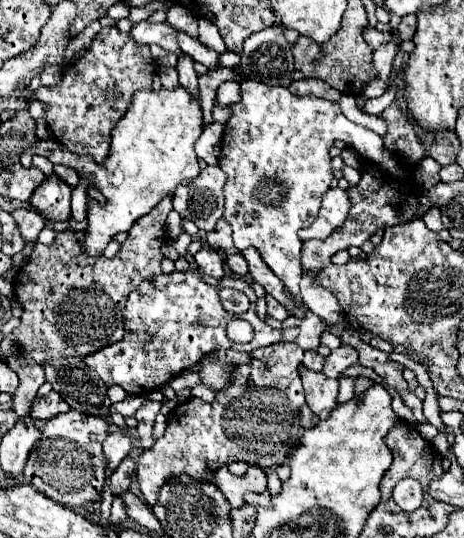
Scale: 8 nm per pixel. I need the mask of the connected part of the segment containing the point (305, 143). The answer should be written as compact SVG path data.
M248 78L246 82L242 82L242 100L228 108L230 108L230 118L224 124L224 138L220 144L222 150L220 168L228 174L224 186L226 206L222 218L232 226L234 246L238 250L254 246L264 258L264 262L270 266L270 270L286 284L286 288L292 294L292 300L296 304L302 304L300 296L302 240L298 238L298 230L314 222L322 202L322 194L330 188L332 166L328 150L332 148L334 140L340 138L346 140L346 144L354 144L354 150L360 156L370 158L372 162L382 162L386 170L394 170L394 166L398 166L398 160L394 158L394 154L388 154L388 150L382 148L382 136L350 122L342 114L338 102L314 96L294 96L284 86L266 86L262 82Z

